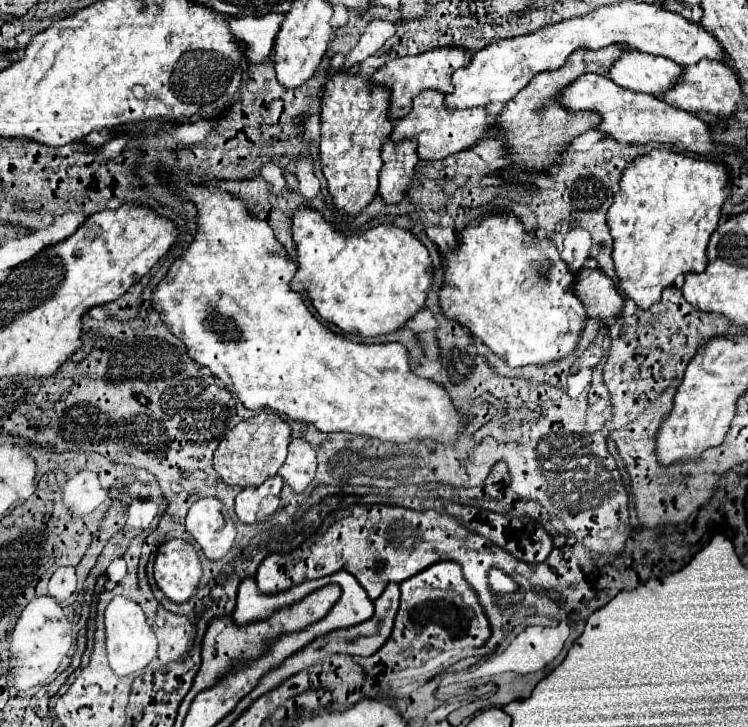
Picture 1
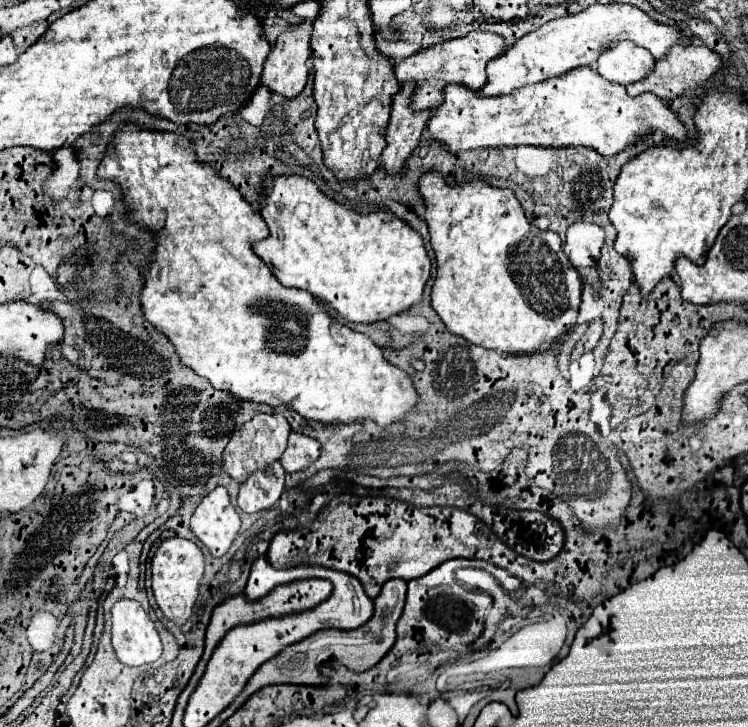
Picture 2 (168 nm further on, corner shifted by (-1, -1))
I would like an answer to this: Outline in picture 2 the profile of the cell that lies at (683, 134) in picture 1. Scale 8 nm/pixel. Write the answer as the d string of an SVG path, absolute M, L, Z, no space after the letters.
M587 66L575 68L565 76L557 76L553 80L531 84L529 88L521 88L507 96L495 98L479 98L477 92L467 90L459 84L449 84L443 88L443 104L431 110L431 120L427 124L429 134L433 140L443 144L449 154L457 154L461 150L475 150L475 148L495 148L495 146L519 146L519 144L533 144L533 146L589 146L595 148L603 156L613 156L617 152L627 150L629 146L637 144L643 136L653 132L663 132L665 138L673 142L687 142L689 134L679 116L665 104L659 96L653 94L639 94L629 96L625 86L607 82L599 76L597 70Z

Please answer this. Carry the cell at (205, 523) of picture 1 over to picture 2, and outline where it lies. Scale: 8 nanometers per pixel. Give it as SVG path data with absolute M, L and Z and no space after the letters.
M225 488L209 492L191 516L191 532L205 544L213 558L221 558L239 534L239 514L229 502Z

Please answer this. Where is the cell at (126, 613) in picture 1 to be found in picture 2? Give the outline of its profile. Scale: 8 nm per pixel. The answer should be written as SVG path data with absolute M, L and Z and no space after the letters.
M117 600L113 610L113 648L121 664L147 666L161 656L161 638L153 620L135 600Z

